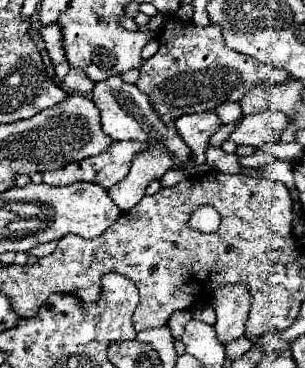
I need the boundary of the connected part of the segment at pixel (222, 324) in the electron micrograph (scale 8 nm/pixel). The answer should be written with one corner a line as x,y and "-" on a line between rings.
226,285
218,289
212,297
212,307
216,311
216,335
220,343
228,343
244,335
244,323
250,311
250,295
242,285

